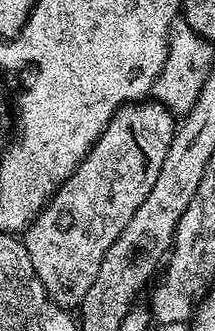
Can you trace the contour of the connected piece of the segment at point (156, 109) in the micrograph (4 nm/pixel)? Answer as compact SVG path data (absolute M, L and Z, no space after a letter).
M156 102L125 104L111 118L101 139L86 154L85 161L77 167L77 173L67 183L61 185L57 195L25 229L23 243L25 249L29 251L31 266L39 282L45 287L45 293L61 308L76 309L83 302L87 290L91 290L99 274L99 266L103 266L103 254L111 250L111 242L115 242L115 238L123 234L135 210L143 206L143 198L151 194L155 178L159 178L163 158L167 158L167 146L171 146L174 131L175 117L163 105Z

